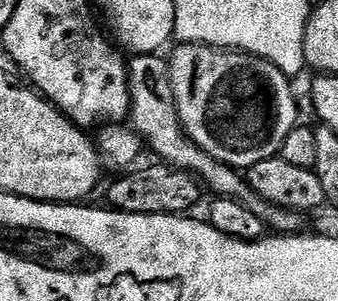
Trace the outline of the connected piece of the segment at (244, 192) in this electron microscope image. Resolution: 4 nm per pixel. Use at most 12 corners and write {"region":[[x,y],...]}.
{"region":[[139,54],[129,125],[211,195],[243,202],[275,235],[303,215],[263,202],[235,167],[192,139],[178,115],[170,63]]}

